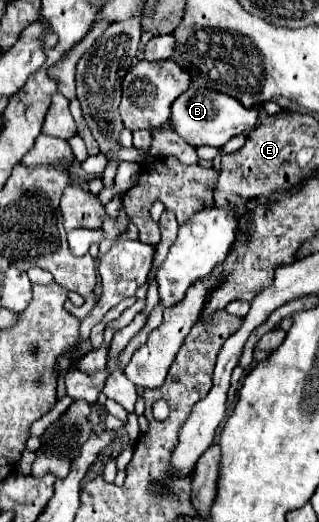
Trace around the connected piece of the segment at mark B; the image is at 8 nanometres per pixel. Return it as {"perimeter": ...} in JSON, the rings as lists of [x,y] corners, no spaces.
{"perimeter":[[[190,86],[184,94],[180,94],[174,100],[170,124],[192,148],[200,148],[200,146],[222,148],[232,136],[244,134],[244,132],[248,132],[248,128],[256,126],[256,118],[258,118],[256,106],[248,110],[238,100],[232,100],[230,96],[212,92],[208,88],[194,90],[194,86]]]}

